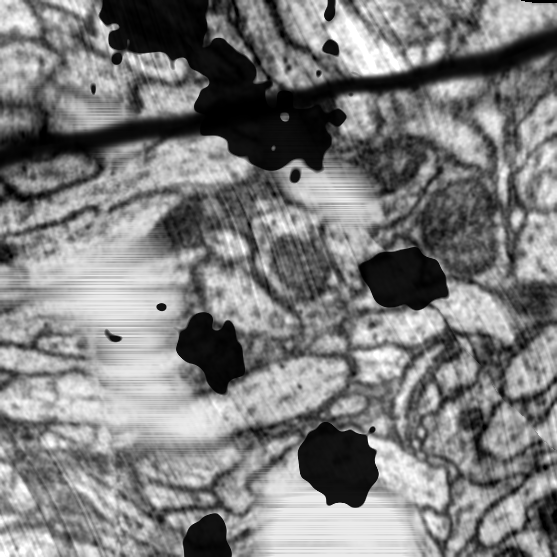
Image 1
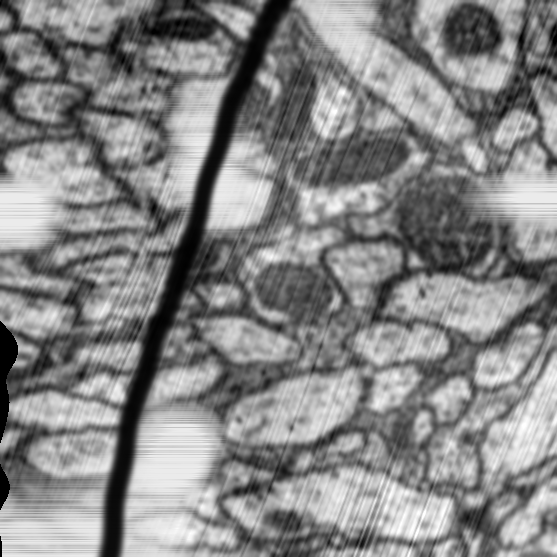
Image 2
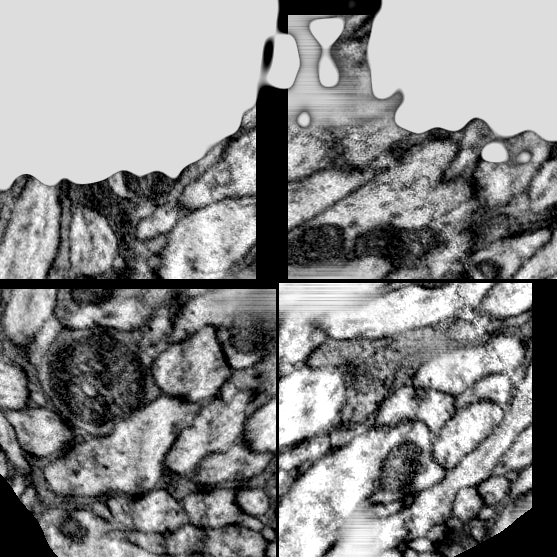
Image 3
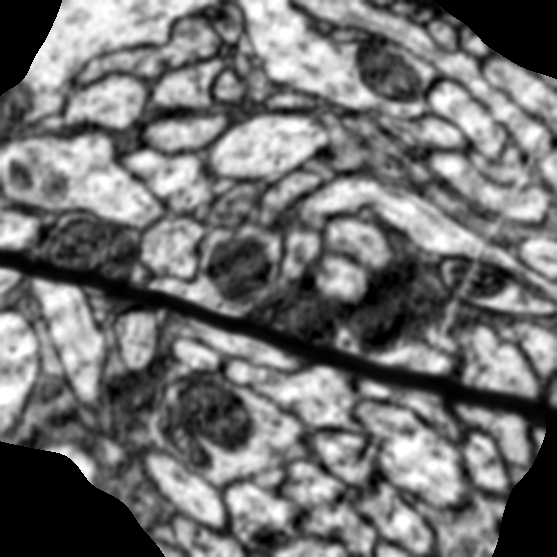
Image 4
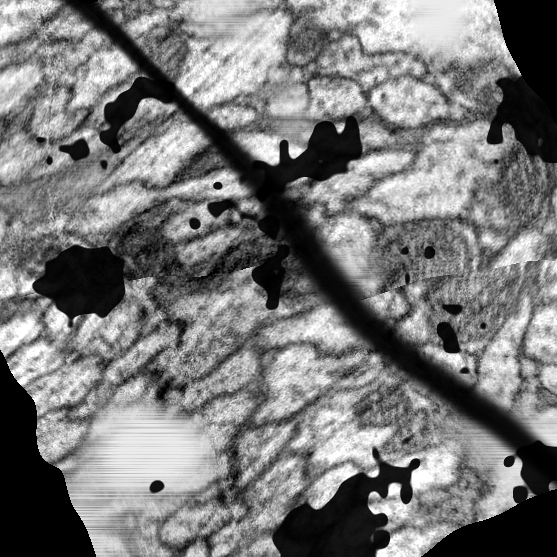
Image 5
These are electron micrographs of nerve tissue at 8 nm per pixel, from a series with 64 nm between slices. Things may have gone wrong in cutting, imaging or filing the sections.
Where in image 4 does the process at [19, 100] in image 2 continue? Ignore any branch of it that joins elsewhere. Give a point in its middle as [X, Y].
[392, 518]

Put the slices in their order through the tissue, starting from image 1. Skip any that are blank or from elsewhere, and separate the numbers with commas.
1, 2, 3, 4, 5

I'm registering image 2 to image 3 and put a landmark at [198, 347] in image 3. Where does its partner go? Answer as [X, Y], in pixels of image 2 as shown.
[353, 262]

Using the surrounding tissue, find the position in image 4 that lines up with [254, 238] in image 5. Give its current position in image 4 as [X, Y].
[286, 282]

